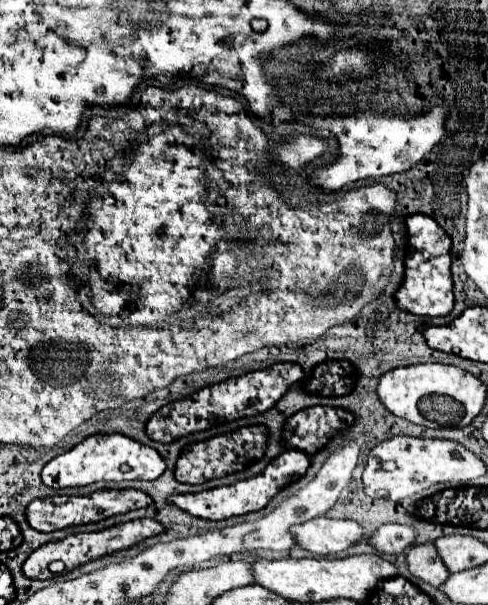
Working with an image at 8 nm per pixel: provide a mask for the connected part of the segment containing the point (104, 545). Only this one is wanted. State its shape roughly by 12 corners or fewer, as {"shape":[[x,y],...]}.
{"shape":[[132,520],[40,546],[24,562],[28,578],[54,578],[128,550],[164,532],[154,520]]}

